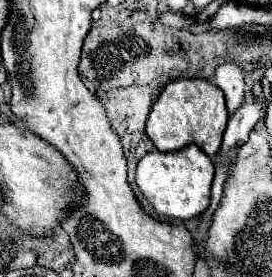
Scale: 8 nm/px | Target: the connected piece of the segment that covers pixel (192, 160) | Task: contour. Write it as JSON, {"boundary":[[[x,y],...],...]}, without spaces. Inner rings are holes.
{"boundary":[[[188,145],[180,151],[170,153],[154,149],[138,161],[136,169],[136,183],[144,197],[148,199],[148,203],[156,209],[156,213],[180,221],[198,217],[208,209],[212,179],[214,179],[212,159],[206,157],[198,145]]]}

